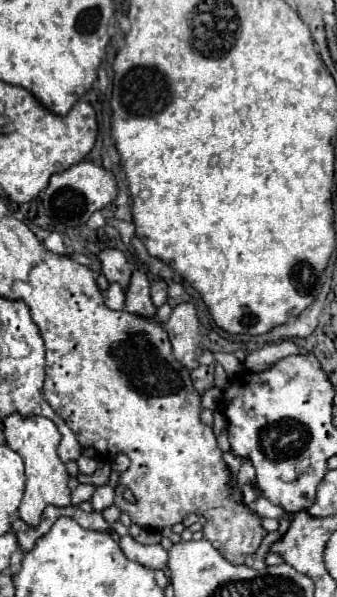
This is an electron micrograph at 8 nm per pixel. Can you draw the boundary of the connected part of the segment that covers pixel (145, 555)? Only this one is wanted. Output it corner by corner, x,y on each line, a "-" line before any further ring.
130,535
121,537
119,543
128,559
150,569
164,569
168,563
168,551
161,544
142,545

